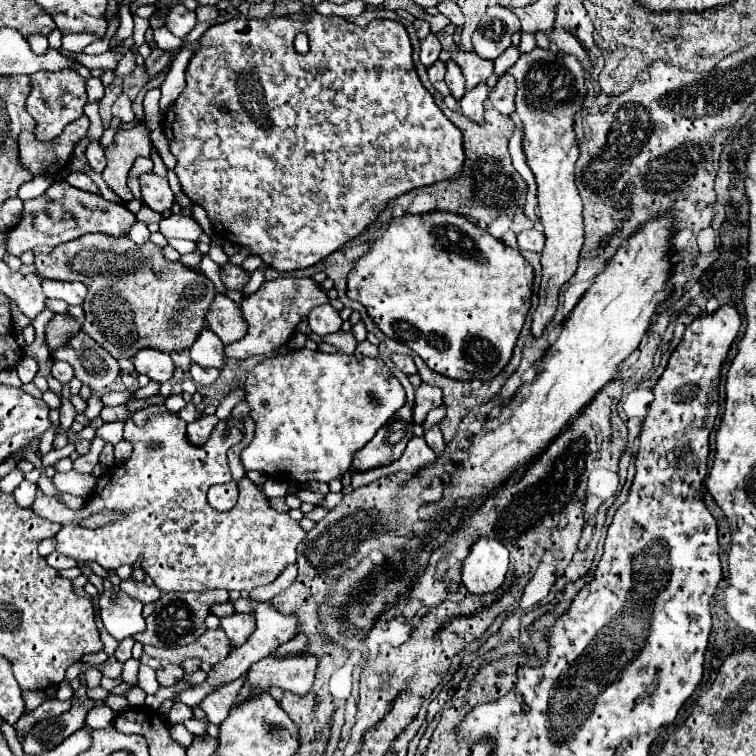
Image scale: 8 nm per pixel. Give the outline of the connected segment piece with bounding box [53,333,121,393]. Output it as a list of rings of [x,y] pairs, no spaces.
[[[85,333],[69,339],[63,349],[57,349],[53,353],[53,359],[67,361],[75,369],[75,377],[83,385],[89,385],[89,389],[95,393],[105,391],[115,383],[117,377],[121,377],[119,363],[91,337],[85,337]]]

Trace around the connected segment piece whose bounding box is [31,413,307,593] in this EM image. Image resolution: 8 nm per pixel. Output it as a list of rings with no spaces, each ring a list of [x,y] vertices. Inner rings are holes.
[[[155,413],[149,415],[143,427],[135,425],[131,419],[125,423],[125,441],[133,445],[131,457],[123,465],[111,465],[85,501],[81,511],[67,509],[59,499],[47,497],[37,491],[33,511],[49,521],[61,523],[61,531],[55,535],[57,551],[73,557],[75,561],[97,561],[105,569],[119,569],[121,565],[133,565],[141,559],[141,567],[153,579],[155,587],[161,591],[173,593],[189,593],[189,591],[205,591],[205,589],[225,589],[225,591],[253,591],[261,585],[275,581],[281,571],[295,563],[297,545],[305,539],[307,531],[301,529],[297,521],[293,521],[287,513],[279,513],[271,507],[269,497],[257,487],[251,479],[243,477],[237,481],[239,499],[233,509],[217,511],[207,503],[207,491],[215,483],[233,481],[227,451],[229,447],[243,441],[243,431],[229,426],[229,419],[219,420],[213,429],[209,441],[201,447],[191,445],[185,431],[187,423],[173,413]],[[95,513],[123,513],[121,519],[115,519],[109,525],[97,529],[85,529],[79,521],[95,515]]]

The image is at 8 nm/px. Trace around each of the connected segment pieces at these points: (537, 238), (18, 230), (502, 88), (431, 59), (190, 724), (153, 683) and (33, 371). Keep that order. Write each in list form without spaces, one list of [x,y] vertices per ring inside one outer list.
[[[527,229],[517,235],[517,243],[519,243],[519,249],[541,253],[541,249],[545,245],[545,235],[539,229]]]
[[[57,181],[41,197],[25,201],[23,219],[15,229],[7,233],[7,243],[13,255],[21,255],[33,249],[35,245],[57,247],[61,243],[67,243],[81,235],[97,233],[97,231],[105,235],[121,237],[129,231],[133,223],[135,223],[135,215],[125,205],[109,203],[101,195],[93,195],[93,193],[75,189],[67,181]]]
[[[503,75],[503,77],[497,81],[497,85],[491,89],[489,101],[491,101],[491,105],[493,105],[499,113],[511,115],[511,113],[515,111],[515,103],[513,103],[515,91],[517,91],[517,87],[515,87],[513,77]]]
[[[433,33],[421,41],[421,63],[425,67],[431,67],[439,59],[439,53],[441,53],[441,45]]]
[[[189,719],[189,721],[185,721],[183,723],[193,735],[197,735],[197,737],[205,737],[207,735],[207,721],[203,721],[203,719]]]
[[[139,665],[139,675],[137,675],[137,685],[145,691],[145,693],[155,693],[159,689],[159,681],[155,677],[155,669],[147,667],[147,665]]]
[[[25,355],[23,361],[17,365],[17,373],[19,373],[19,379],[21,379],[23,383],[31,383],[33,377],[37,375],[37,371],[39,371],[39,365],[37,365],[37,361],[35,361],[33,357],[29,357],[29,355]]]

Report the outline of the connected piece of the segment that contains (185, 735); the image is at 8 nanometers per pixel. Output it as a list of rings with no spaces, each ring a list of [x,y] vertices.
[[[171,725],[169,727],[169,733],[171,733],[171,739],[175,741],[175,743],[179,743],[181,747],[189,747],[189,743],[193,741],[193,735],[183,727],[183,725]]]

